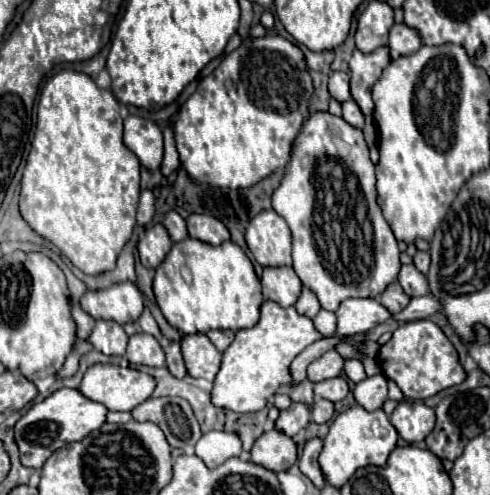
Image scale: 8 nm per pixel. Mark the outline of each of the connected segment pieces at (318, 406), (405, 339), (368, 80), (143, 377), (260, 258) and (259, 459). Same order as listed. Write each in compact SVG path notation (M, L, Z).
M327 399L315 401L315 405L311 409L311 415L313 415L315 423L327 423L333 417L333 403L327 401Z
M429 319L411 321L411 323L405 323L403 327L399 327L393 333L391 341L387 341L381 347L377 361L379 361L385 377L391 377L399 385L403 395L413 401L419 401L419 399L423 401L447 387L463 383L467 379L467 373L459 361L459 353L455 351L451 341L443 335L443 331Z
M379 47L373 53L361 53L355 51L349 61L349 75L351 75L351 95L355 103L361 107L365 121L373 123L373 99L371 99L371 87L379 79L385 65L391 61L389 49Z
M93 365L87 369L79 391L97 403L103 403L109 411L133 411L139 403L147 401L155 391L155 379L151 375L131 369L131 367L117 367L117 365Z
M275 211L255 215L247 225L245 241L259 265L291 265L291 231Z
M271 429L255 441L251 461L277 473L285 471L297 461L297 445L289 435L283 435L283 431Z

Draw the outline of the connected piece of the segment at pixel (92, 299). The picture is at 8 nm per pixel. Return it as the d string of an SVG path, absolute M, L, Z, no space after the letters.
M131 281L115 283L99 291L87 291L81 305L93 319L111 319L119 325L135 323L143 313L141 291Z

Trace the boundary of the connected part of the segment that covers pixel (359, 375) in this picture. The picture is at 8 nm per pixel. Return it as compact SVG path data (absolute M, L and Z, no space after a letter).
M355 359L345 361L345 375L347 375L347 377L353 381L353 383L363 381L363 379L365 379L365 371L363 371L361 361L355 361Z

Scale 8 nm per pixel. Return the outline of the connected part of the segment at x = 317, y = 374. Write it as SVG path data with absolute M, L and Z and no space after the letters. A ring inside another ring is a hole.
M327 351L323 357L315 359L309 367L307 367L307 377L317 383L317 381L325 381L331 377L339 377L343 371L343 357L337 351Z

